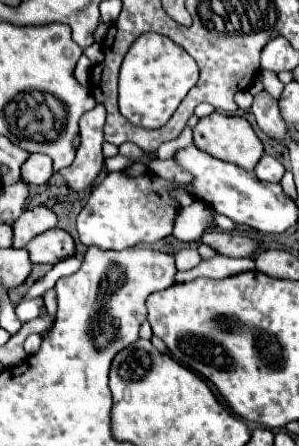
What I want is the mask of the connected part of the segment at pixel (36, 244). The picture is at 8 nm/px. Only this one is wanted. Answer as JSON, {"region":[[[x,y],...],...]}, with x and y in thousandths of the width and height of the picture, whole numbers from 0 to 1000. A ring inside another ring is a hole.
{"region":[[[181,511],[100,538],[87,561],[114,592],[187,592],[214,578],[241,578],[254,570],[254,547],[227,520]]]}

